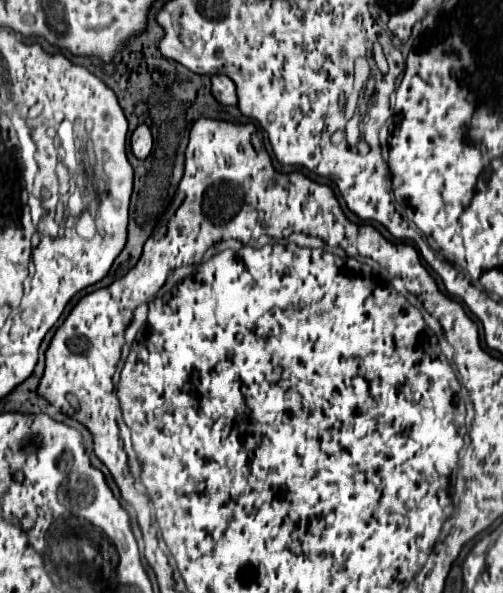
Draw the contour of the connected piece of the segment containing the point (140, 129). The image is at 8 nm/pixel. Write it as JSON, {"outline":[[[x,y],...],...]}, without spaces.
{"outline":[[[145,124],[137,126],[137,130],[135,130],[133,136],[131,136],[131,152],[135,154],[137,160],[145,160],[145,158],[149,156],[151,148],[153,148],[151,130],[149,130]]]}

